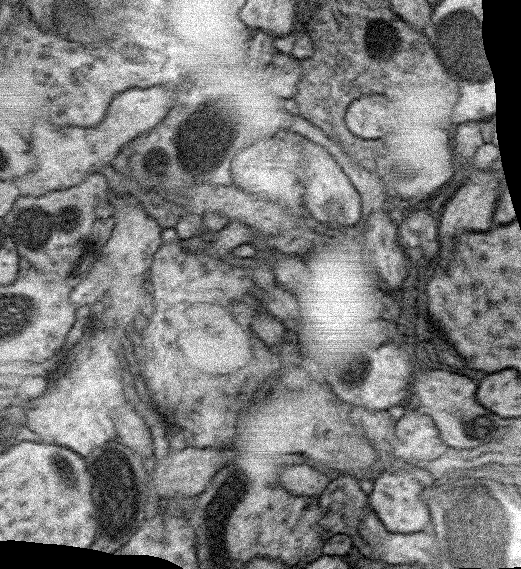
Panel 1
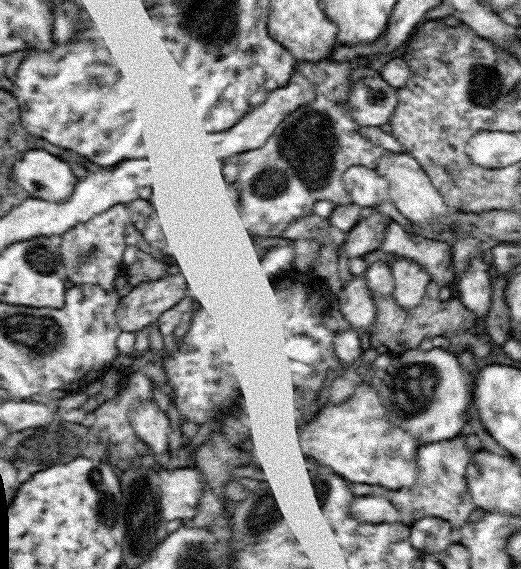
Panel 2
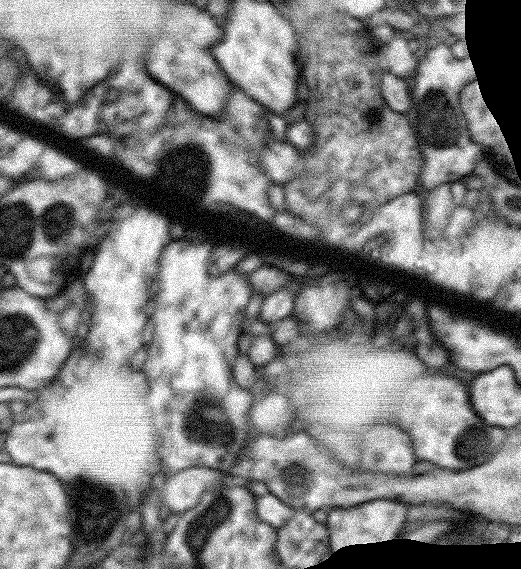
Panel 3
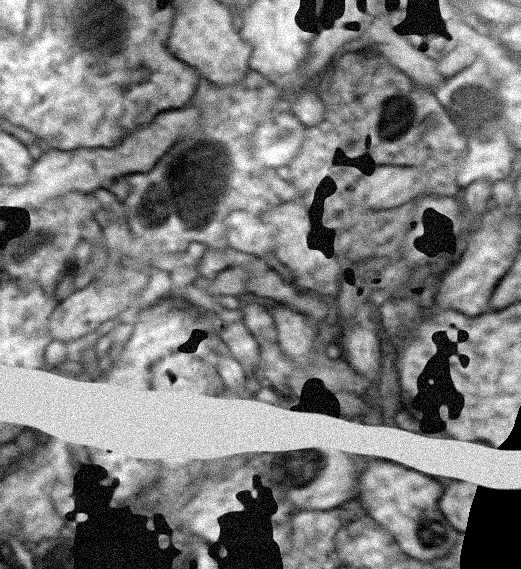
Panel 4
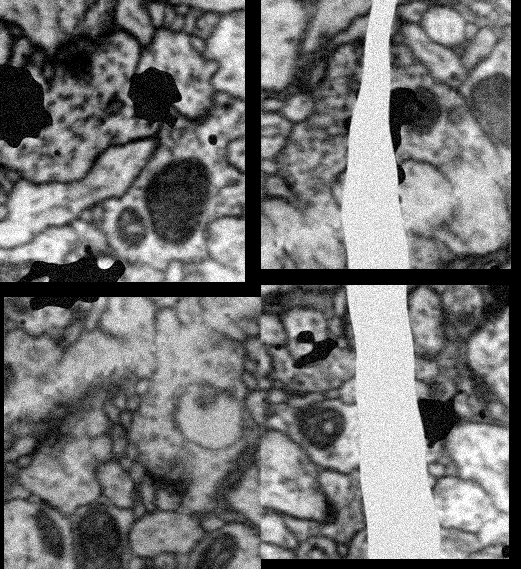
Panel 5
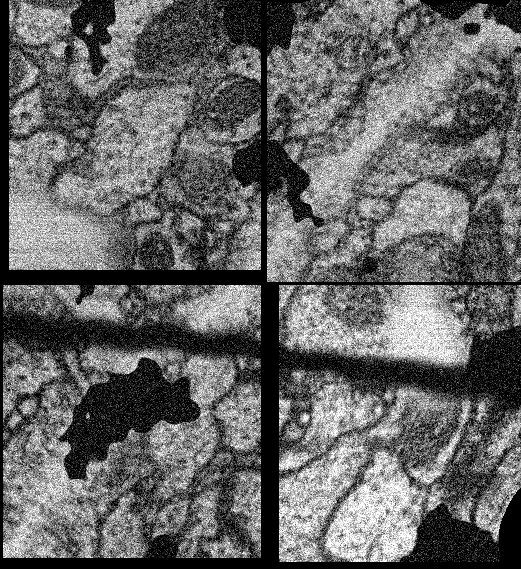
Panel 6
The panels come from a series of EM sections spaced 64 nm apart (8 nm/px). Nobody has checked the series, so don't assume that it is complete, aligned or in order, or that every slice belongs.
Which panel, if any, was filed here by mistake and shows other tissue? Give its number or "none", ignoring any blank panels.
6

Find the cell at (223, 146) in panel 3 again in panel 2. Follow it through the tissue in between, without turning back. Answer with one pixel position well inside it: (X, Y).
(300, 163)

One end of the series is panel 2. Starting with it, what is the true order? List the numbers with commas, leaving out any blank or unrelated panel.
2, 4, 5, 1, 3

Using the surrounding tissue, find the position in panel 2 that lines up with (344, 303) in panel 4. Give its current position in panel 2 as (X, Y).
(458, 248)

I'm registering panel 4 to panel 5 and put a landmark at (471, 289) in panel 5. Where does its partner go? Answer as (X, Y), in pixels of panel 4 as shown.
(411, 299)

